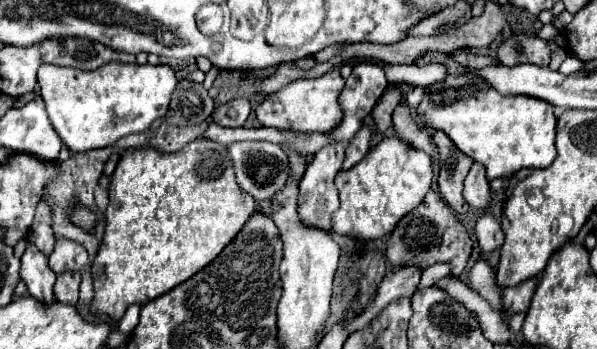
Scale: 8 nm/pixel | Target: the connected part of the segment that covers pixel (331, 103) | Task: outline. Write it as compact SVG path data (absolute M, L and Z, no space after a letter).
M338 68L314 80L292 80L284 84L278 92L266 96L266 100L262 100L256 106L256 120L260 122L260 126L266 128L292 130L298 134L314 134L314 132L328 134L342 120L342 108L338 102L342 90L344 90L344 78Z

